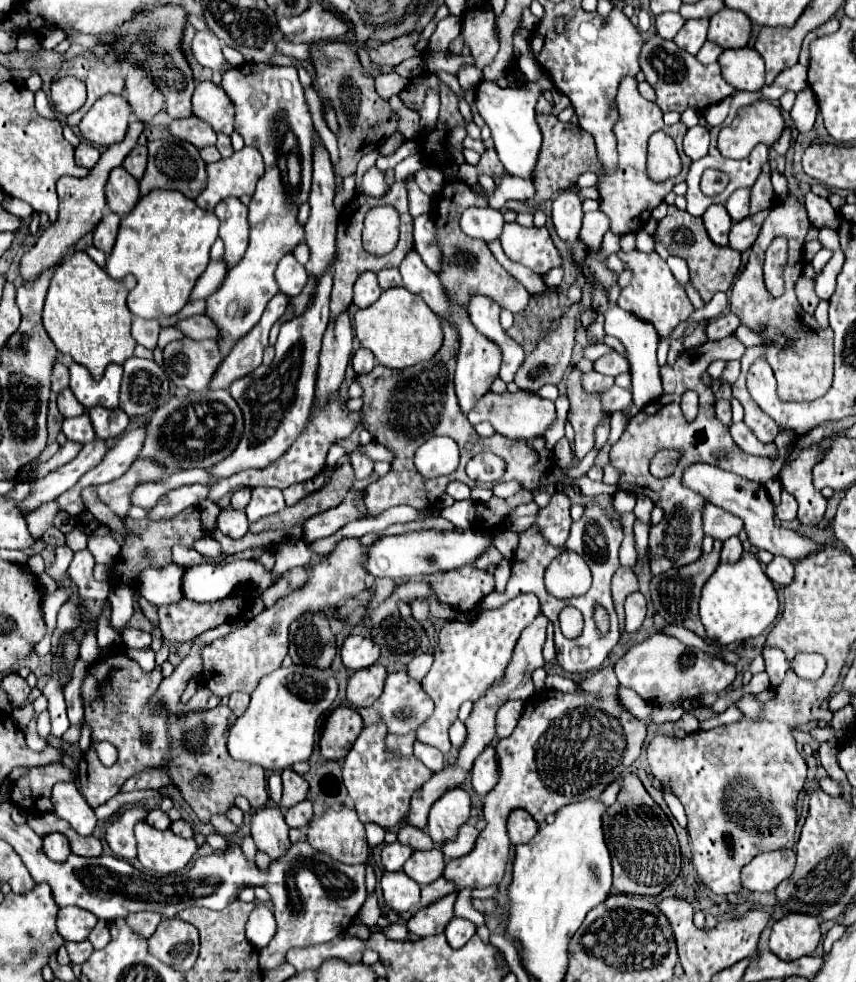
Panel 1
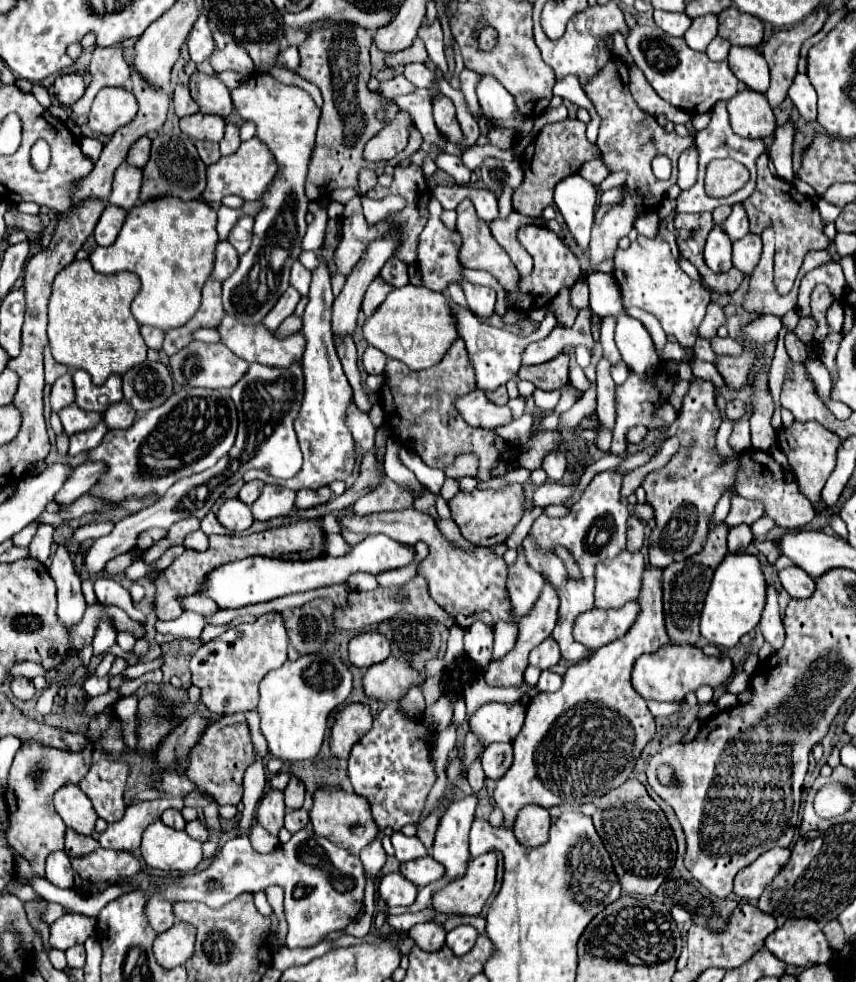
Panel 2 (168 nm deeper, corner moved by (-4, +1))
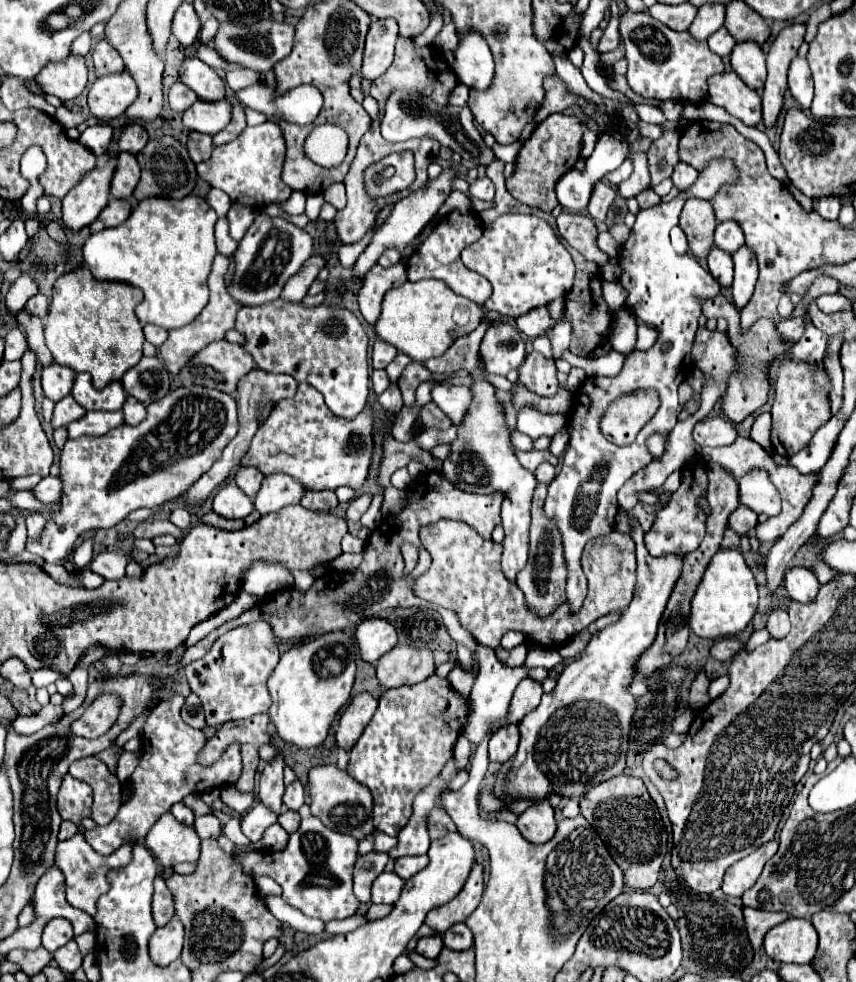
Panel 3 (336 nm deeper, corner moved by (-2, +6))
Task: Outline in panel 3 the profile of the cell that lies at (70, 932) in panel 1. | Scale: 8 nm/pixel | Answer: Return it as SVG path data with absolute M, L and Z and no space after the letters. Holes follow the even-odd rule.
M53 919L43 929L43 947L49 953L55 953L61 945L73 939L73 927L65 919Z

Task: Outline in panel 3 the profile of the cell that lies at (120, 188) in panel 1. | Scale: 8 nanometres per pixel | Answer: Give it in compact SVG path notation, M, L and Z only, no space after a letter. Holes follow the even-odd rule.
M119 153L117 169L111 181L111 195L117 199L129 199L133 195L135 185L139 183L139 163L133 153Z

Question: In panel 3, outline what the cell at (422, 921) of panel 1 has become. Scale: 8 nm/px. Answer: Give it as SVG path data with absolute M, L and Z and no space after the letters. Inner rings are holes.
M433 935L433 937L423 937L423 939L419 939L415 951L417 951L419 955L423 955L423 957L437 959L437 955L441 953L441 949L443 949L441 937L439 937L439 935Z

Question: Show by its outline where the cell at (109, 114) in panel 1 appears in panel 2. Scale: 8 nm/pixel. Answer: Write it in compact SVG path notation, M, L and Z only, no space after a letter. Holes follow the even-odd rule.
M125 88L101 90L89 112L89 128L95 134L113 136L121 126L129 124L137 114L137 102Z

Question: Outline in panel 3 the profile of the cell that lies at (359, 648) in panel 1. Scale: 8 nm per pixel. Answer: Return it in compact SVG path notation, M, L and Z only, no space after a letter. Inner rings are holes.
M369 617L367 621L361 621L361 625L357 627L355 639L363 661L375 665L379 657L383 657L397 645L397 631L387 619Z

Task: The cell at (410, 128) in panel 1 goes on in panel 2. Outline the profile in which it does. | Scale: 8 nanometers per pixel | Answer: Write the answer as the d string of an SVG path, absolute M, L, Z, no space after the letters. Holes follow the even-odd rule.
M397 76L392 80L380 82L378 94L394 99L398 96L409 94L415 91L416 87L404 76Z

